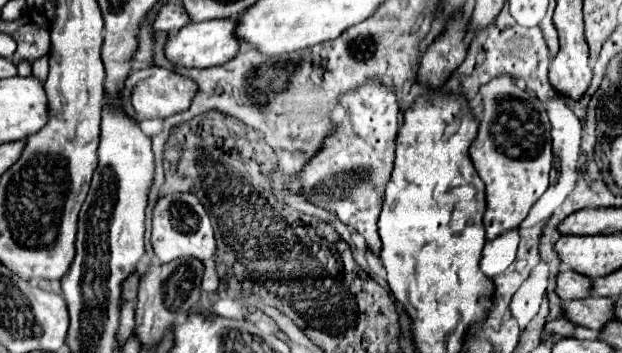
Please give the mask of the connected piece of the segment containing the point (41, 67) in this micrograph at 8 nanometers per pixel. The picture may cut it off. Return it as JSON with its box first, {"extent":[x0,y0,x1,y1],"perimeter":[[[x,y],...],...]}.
{"extent":[32,54,48,80],"perimeter":[[[44,54],[40,60],[36,60],[36,62],[32,64],[32,72],[34,72],[36,78],[46,80],[46,76],[48,76],[48,54]]]}

